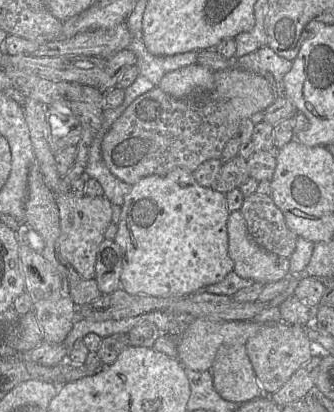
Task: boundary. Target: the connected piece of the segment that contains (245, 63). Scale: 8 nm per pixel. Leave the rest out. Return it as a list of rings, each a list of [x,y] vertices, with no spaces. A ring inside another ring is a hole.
[[[268,46],[236,59],[239,69],[262,76],[270,83],[275,99],[280,94],[284,94],[283,77],[292,68],[292,62],[280,57]]]

